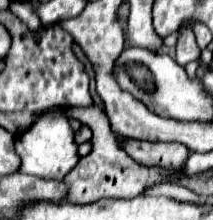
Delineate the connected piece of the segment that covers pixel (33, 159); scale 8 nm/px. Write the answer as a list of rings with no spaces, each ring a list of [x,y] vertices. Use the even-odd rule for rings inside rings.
[[[40,115],[36,123],[16,139],[16,153],[22,159],[22,173],[42,179],[64,179],[64,175],[78,163],[78,145],[74,143],[74,131],[64,115]]]

